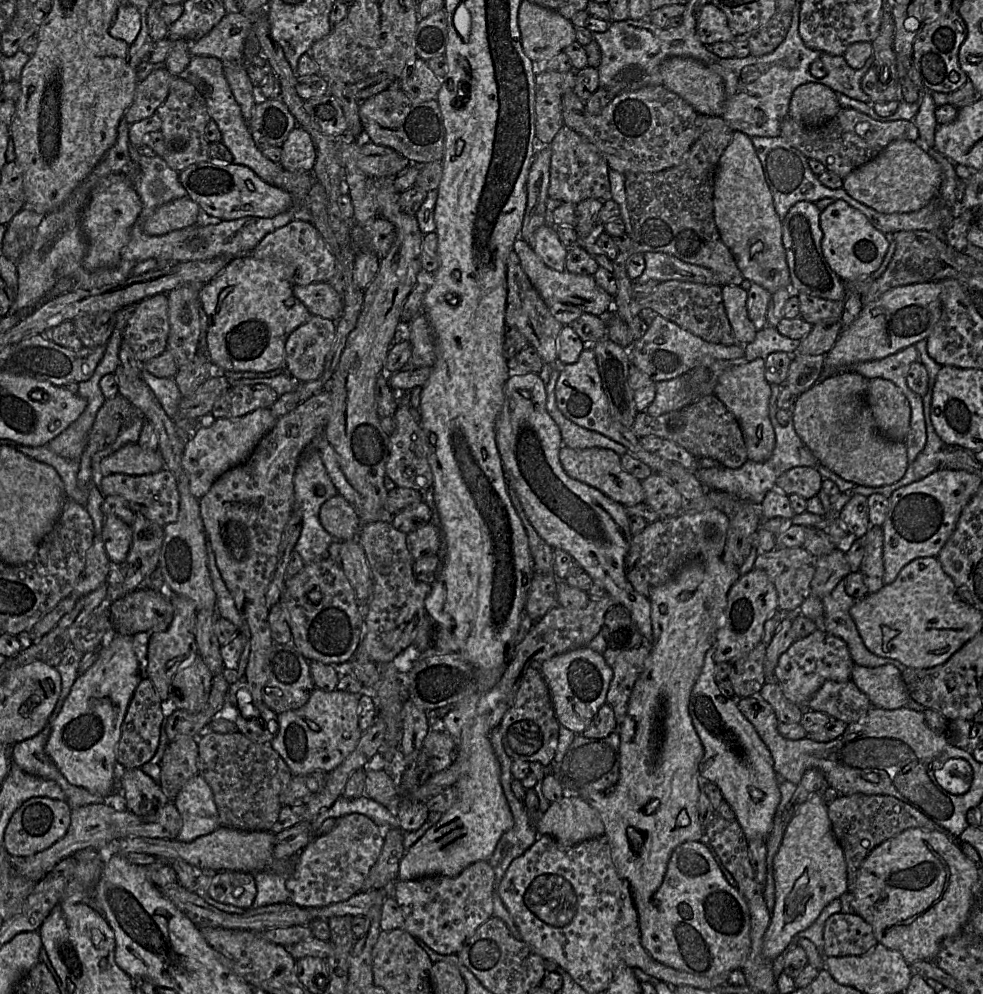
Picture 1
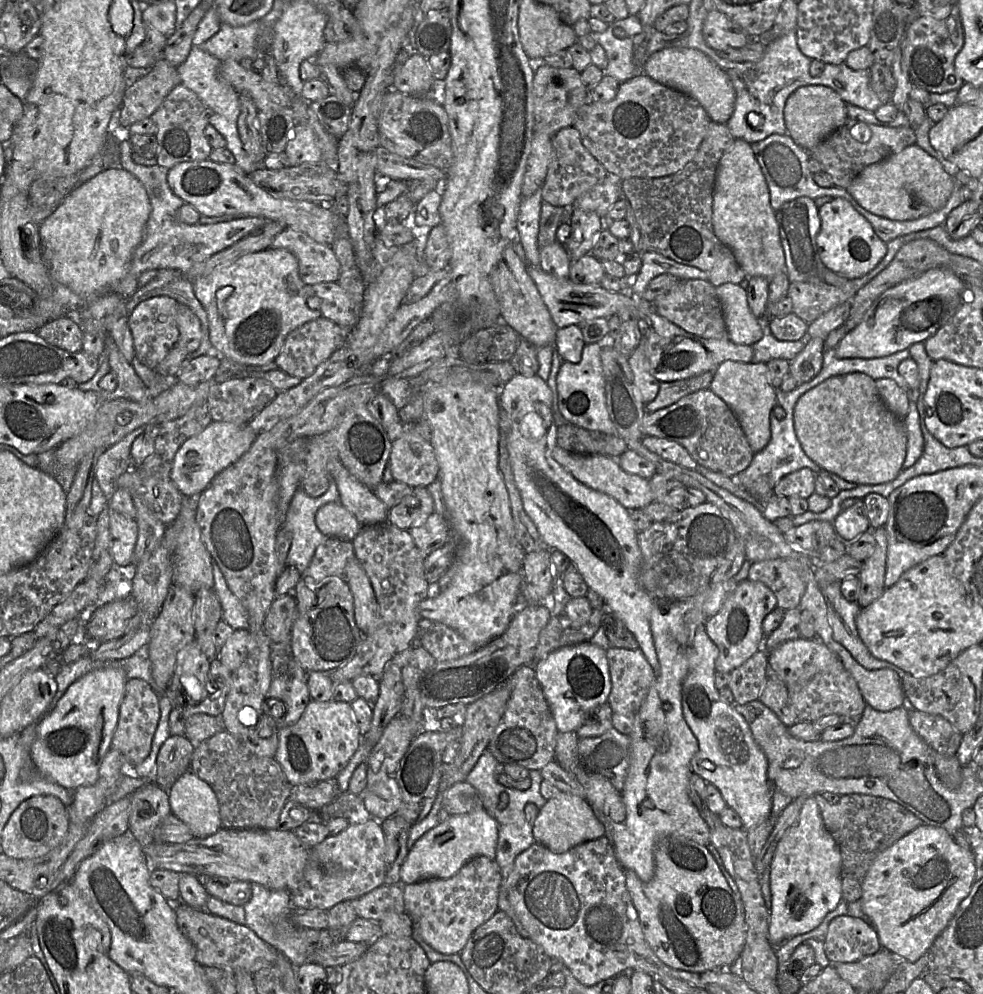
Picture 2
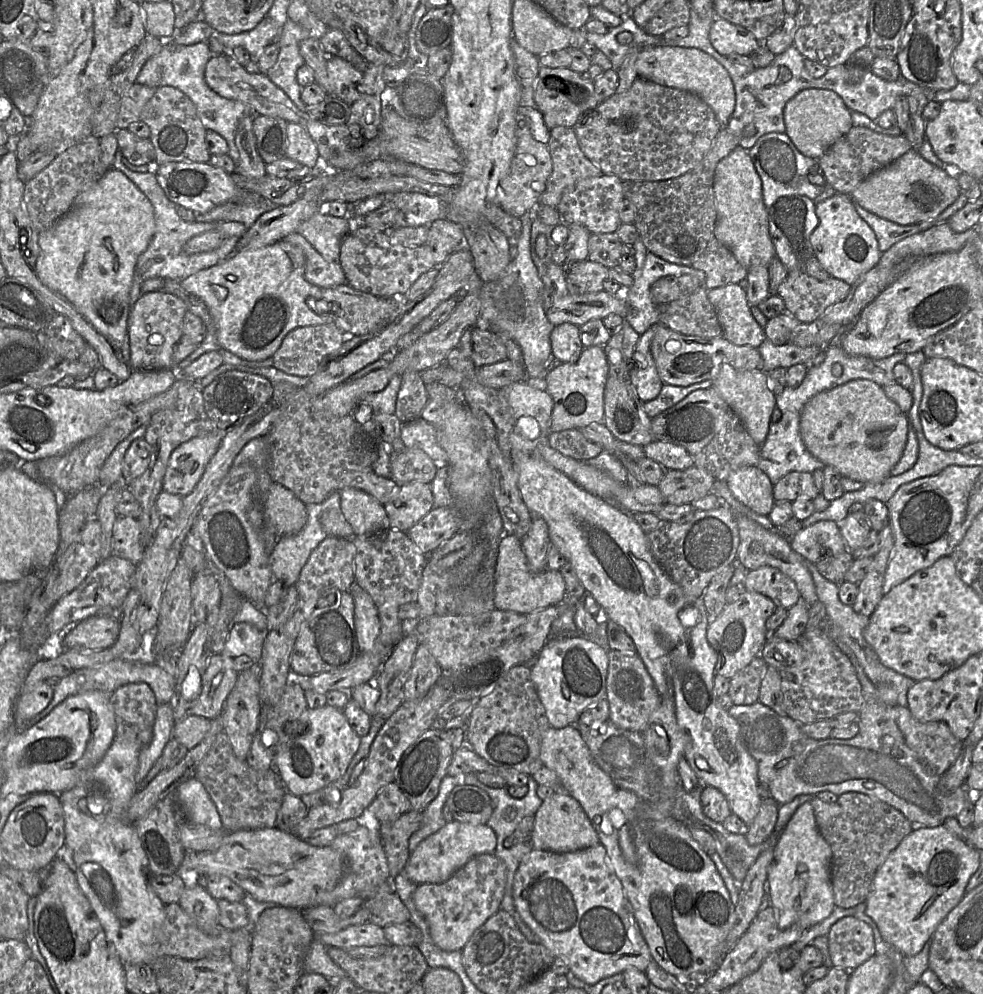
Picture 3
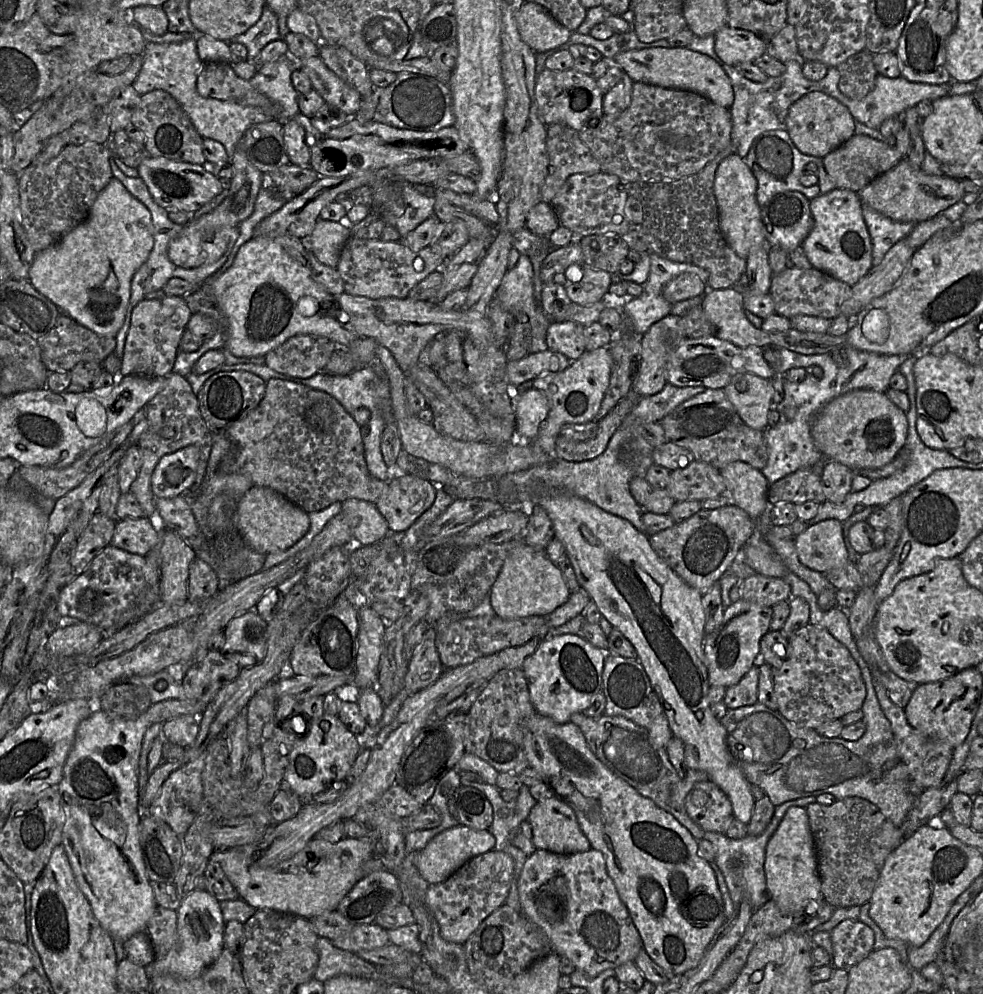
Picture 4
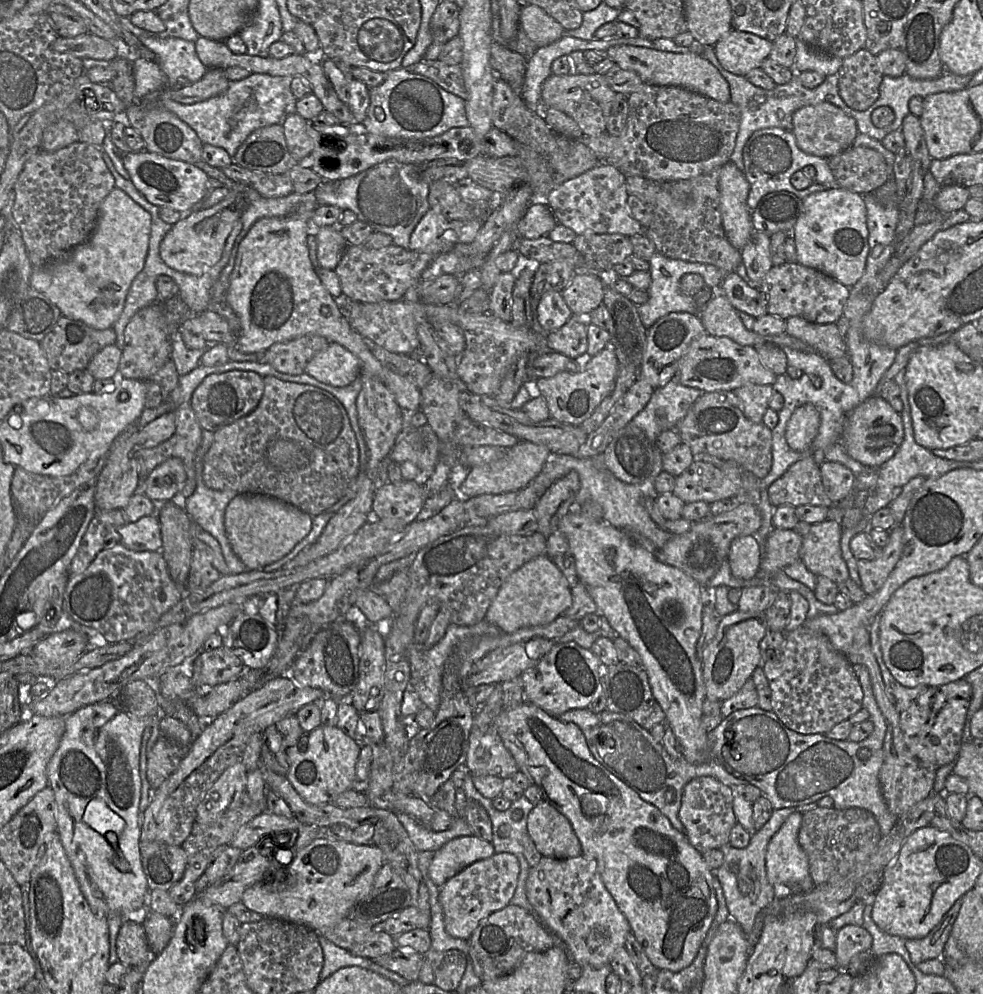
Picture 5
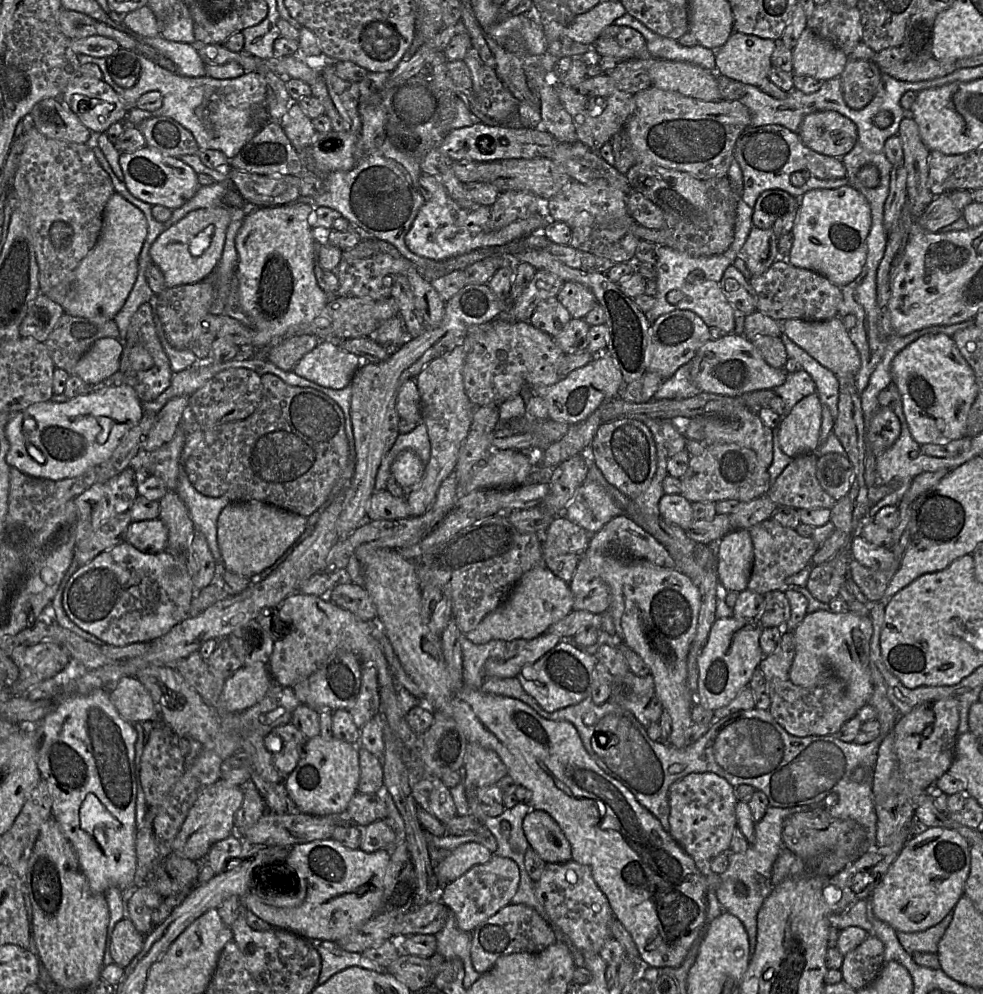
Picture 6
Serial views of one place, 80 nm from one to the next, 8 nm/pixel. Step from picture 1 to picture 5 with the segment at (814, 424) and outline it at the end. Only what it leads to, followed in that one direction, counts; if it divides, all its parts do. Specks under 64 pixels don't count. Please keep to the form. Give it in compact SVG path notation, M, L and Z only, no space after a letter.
M873 395L856 406L847 416L840 437L847 454L855 461L870 468L878 468L898 450L904 438L903 421L888 401Z

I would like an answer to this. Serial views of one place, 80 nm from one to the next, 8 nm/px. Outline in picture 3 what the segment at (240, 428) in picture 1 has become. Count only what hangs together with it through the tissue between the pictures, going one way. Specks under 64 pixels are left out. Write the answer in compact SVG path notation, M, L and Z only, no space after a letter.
M215 429L176 448L169 458L162 490L182 497L191 493L200 481L206 465L218 450L222 434Z

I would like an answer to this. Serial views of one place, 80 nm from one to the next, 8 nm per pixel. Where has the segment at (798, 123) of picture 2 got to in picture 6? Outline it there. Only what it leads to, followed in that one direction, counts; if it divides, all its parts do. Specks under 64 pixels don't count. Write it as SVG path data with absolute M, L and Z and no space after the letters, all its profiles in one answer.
M817 111L804 117L798 130L803 144L815 152L841 158L858 141L853 121L832 111Z

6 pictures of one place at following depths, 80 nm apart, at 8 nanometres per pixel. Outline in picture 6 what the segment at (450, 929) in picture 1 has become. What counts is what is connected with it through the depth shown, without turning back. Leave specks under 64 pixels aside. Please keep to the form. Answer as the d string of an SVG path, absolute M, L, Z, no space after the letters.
M493 854L486 863L474 865L454 881L442 885L441 901L454 913L458 927L472 932L481 922L510 904L519 879L519 867L515 861Z

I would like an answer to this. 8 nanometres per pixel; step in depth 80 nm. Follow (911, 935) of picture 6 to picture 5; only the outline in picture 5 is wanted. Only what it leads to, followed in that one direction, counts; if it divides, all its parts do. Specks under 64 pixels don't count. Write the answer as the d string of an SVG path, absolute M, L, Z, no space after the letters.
M958 905L950 908L941 921L923 938L905 939L905 947L914 965L940 958L943 955L944 945L949 937L952 925L958 915Z

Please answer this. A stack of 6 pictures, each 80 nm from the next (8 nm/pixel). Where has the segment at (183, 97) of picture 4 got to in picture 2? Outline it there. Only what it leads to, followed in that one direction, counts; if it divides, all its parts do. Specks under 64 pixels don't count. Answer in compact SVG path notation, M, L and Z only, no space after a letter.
M200 47L191 49L186 61L176 67L181 78L181 84L197 94L207 109L209 123L214 126L225 138L226 148L233 154L235 165L246 174L258 169L266 168L264 163L254 162L243 148L239 137L237 122L240 114L239 94L222 78L220 74L222 61Z

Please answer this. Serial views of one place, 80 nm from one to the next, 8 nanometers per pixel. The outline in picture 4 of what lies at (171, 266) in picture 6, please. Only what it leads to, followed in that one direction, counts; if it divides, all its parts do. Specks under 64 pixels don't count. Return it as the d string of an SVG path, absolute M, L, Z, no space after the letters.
M241 140L231 159L234 175L229 181L227 197L211 212L198 219L190 220L170 242L168 257L176 266L192 269L216 262L224 254L232 230L239 227L240 223L252 214L257 194L263 185L264 174L250 162L240 144Z

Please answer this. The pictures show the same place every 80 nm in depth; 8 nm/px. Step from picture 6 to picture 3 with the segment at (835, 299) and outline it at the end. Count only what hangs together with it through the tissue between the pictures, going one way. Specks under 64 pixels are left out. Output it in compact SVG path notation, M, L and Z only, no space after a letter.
M792 270L775 294L783 299L786 313L803 324L809 324L828 307L843 301L850 288L851 285L843 280L833 277L819 280L803 270Z

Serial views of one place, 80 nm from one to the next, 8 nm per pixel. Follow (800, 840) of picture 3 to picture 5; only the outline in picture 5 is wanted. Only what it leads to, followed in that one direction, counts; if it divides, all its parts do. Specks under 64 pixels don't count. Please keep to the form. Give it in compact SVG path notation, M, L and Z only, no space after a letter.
M792 813L768 843L766 872L768 881L777 886L794 885L792 891L806 892L813 887L809 860L798 842L803 814Z

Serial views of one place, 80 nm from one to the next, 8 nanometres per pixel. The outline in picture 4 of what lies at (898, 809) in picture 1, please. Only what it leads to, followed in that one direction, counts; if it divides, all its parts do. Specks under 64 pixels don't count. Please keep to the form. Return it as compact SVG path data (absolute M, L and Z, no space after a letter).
M859 797L836 800L832 805L816 801L806 810L824 901L835 909L869 903L887 857L903 841L900 828L887 819L875 804Z

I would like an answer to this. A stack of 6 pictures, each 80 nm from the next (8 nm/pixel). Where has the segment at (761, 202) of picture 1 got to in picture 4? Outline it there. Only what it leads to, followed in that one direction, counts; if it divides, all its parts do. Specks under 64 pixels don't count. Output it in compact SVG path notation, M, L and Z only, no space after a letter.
M732 153L720 162L714 179L719 228L727 244L743 259L746 259L754 248L768 247L761 221L761 206L756 200L756 190L757 180L744 158Z

